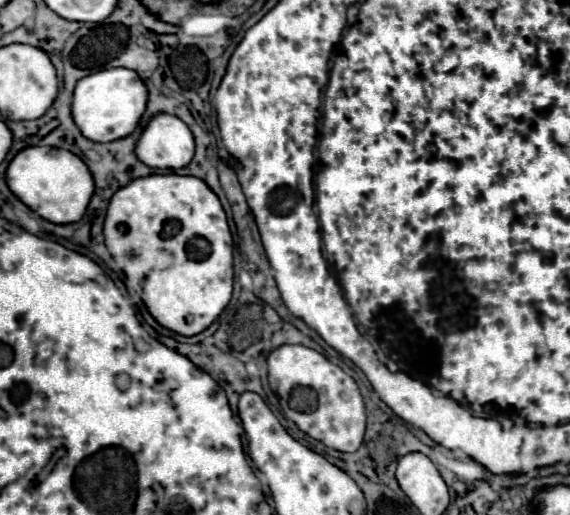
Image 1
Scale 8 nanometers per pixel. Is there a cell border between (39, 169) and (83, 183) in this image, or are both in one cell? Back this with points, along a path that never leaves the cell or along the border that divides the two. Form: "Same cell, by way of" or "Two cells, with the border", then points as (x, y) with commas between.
Same cell, by way of (63, 171)

